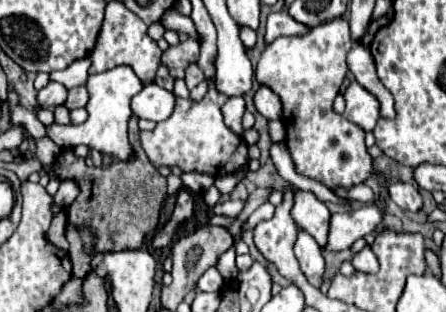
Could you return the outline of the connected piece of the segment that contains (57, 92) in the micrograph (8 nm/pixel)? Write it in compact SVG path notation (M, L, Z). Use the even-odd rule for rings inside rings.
M49 81L49 85L45 85L37 93L37 101L41 107L57 107L57 105L63 105L65 99L67 99L67 89L55 81Z

